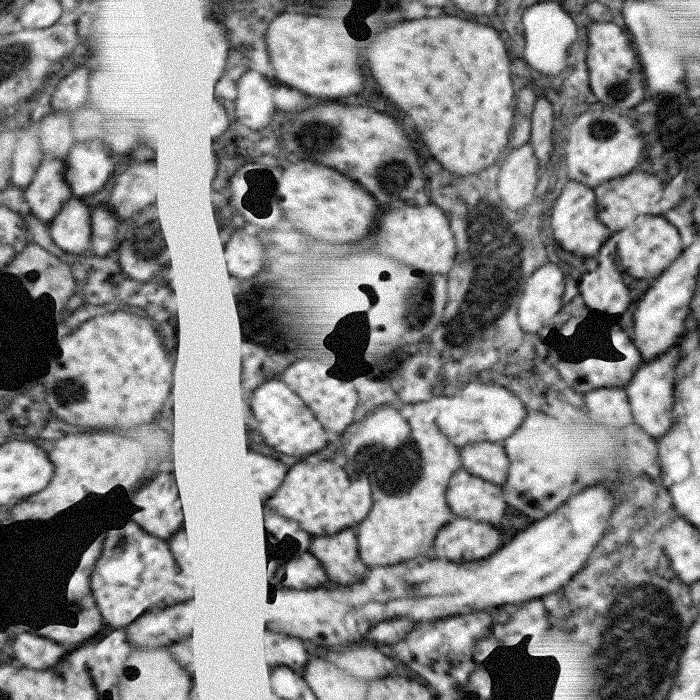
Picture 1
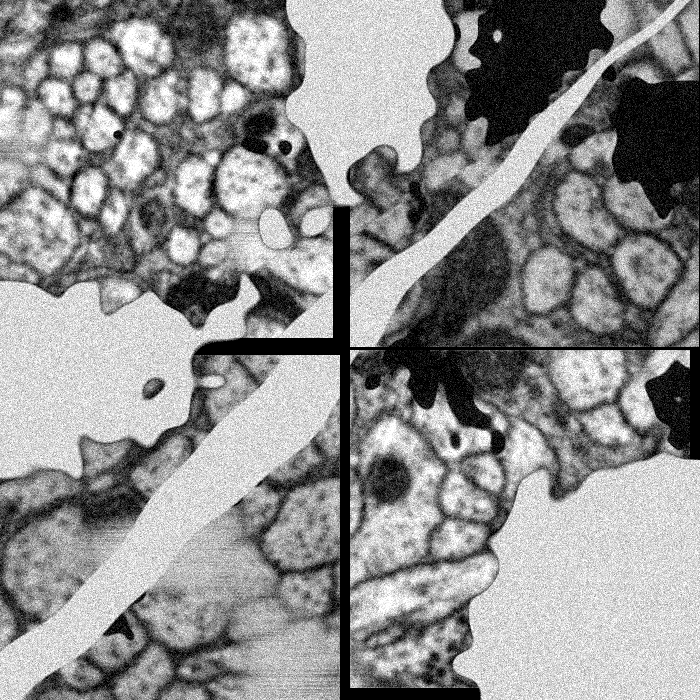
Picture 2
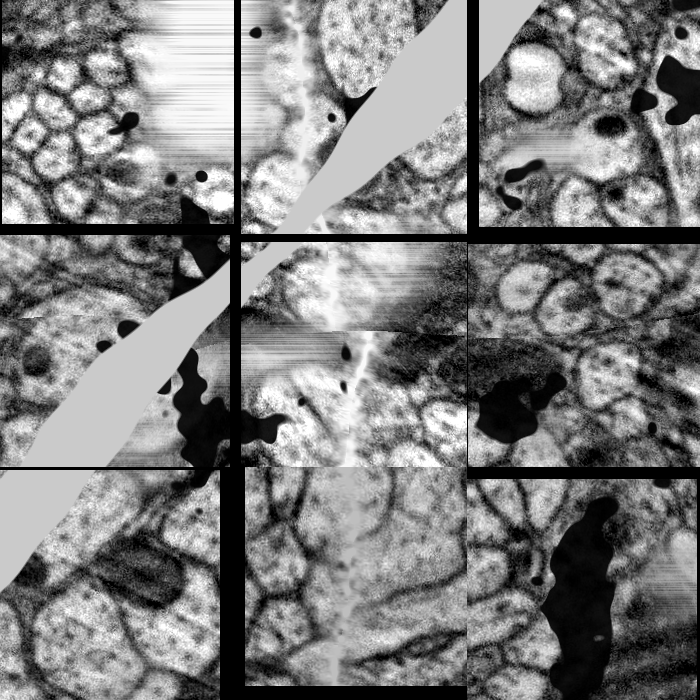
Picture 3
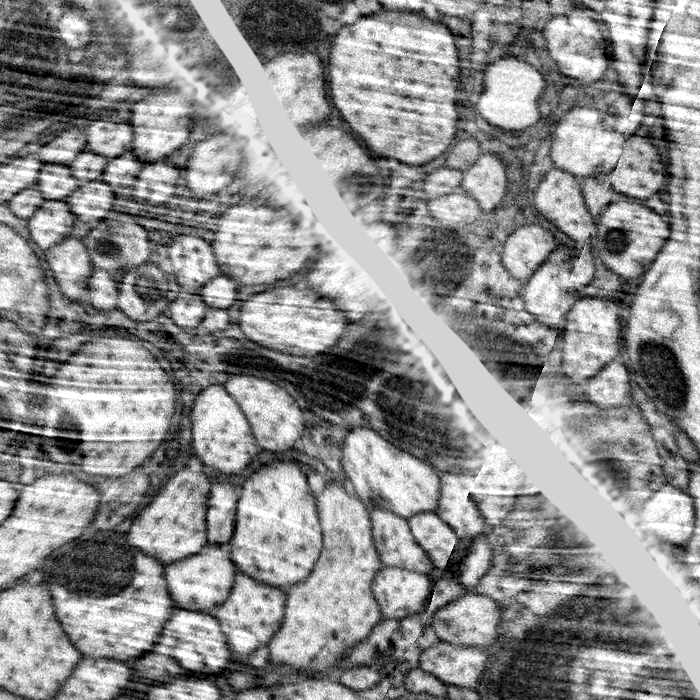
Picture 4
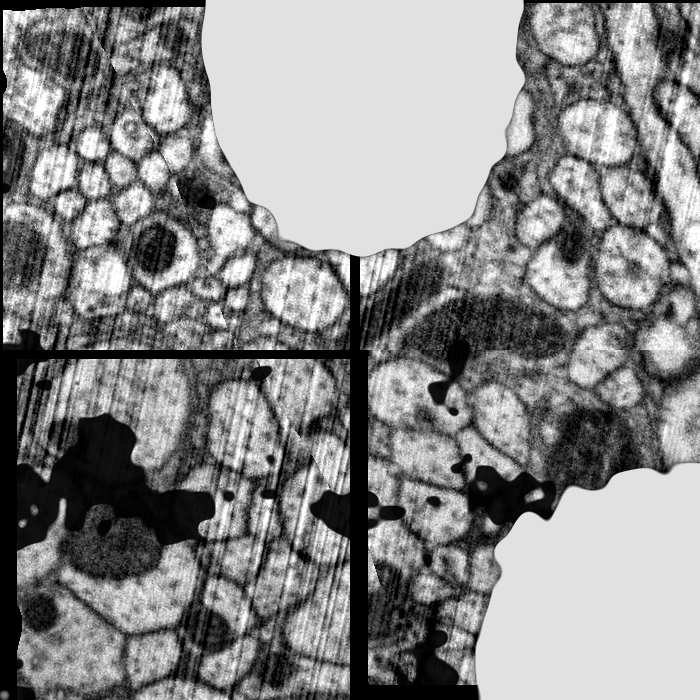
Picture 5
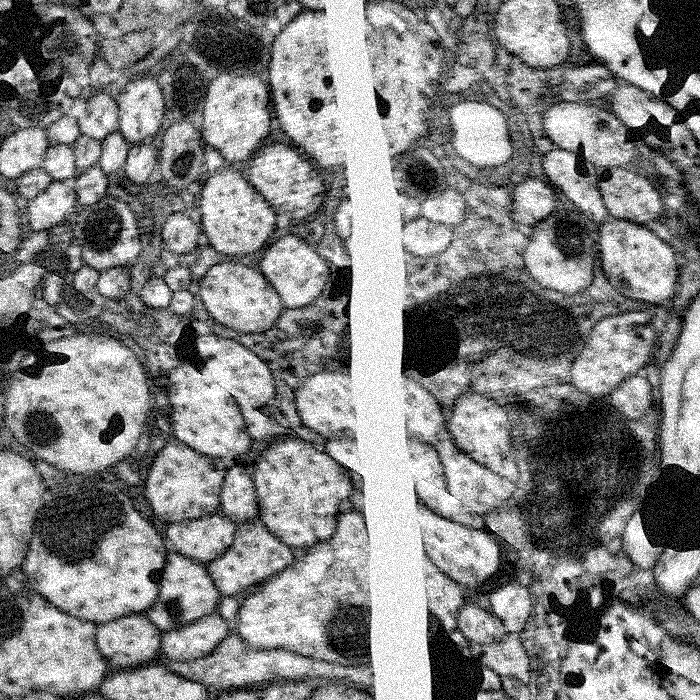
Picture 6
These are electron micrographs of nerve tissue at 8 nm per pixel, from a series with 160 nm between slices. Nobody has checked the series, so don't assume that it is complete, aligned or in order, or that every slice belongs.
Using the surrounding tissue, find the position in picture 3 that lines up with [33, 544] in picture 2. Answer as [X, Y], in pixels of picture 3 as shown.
[64, 606]

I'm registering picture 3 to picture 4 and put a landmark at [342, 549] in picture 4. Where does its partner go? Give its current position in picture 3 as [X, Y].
[420, 498]

